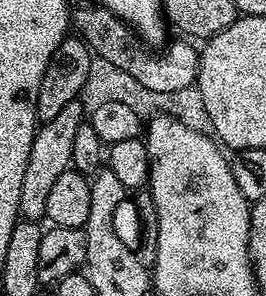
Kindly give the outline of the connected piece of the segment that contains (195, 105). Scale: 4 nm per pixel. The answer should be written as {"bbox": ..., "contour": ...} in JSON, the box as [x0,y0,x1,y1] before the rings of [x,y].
{"bbox":[79,56,211,133],"contour":[[[95,56],[91,62],[90,73],[87,74],[87,82],[84,83],[79,99],[86,115],[91,115],[98,107],[107,102],[120,102],[128,105],[142,120],[150,119],[157,113],[166,114],[183,121],[197,132],[208,133],[211,130],[210,119],[207,117],[206,106],[203,103],[203,96],[199,94],[195,86],[177,90],[177,92],[173,93],[147,90],[147,88],[141,87],[128,72],[121,70],[121,68],[114,66],[112,62],[108,62],[99,56]]]}

